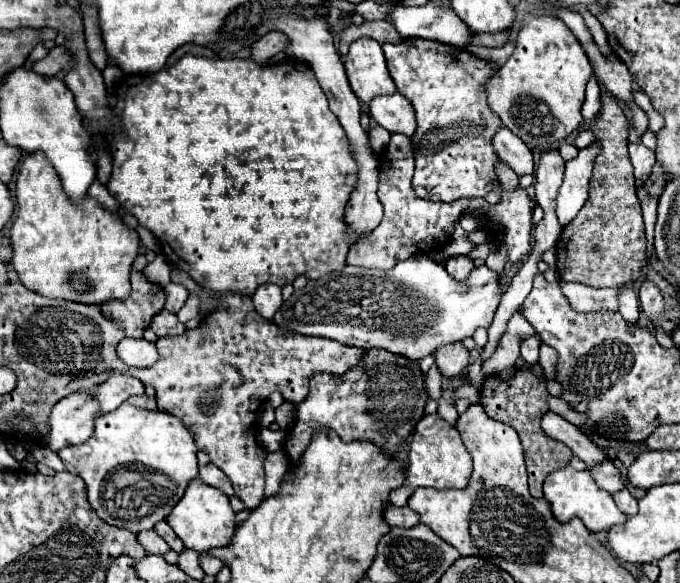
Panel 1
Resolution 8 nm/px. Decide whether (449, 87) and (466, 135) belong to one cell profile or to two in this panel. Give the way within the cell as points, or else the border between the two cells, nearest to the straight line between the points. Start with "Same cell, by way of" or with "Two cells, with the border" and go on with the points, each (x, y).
Same cell, by way of (461, 109)

